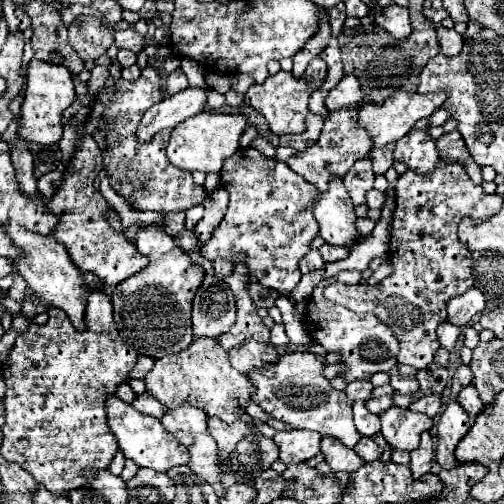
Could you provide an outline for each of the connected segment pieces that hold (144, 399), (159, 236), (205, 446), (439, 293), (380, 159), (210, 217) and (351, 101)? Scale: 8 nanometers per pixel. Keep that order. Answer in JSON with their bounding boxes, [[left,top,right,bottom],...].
[[132,392,164,418],[110,224,204,358],[188,434,224,496],[324,162,502,370],[370,142,394,174],[194,186,228,240],[326,74,362,112]]

